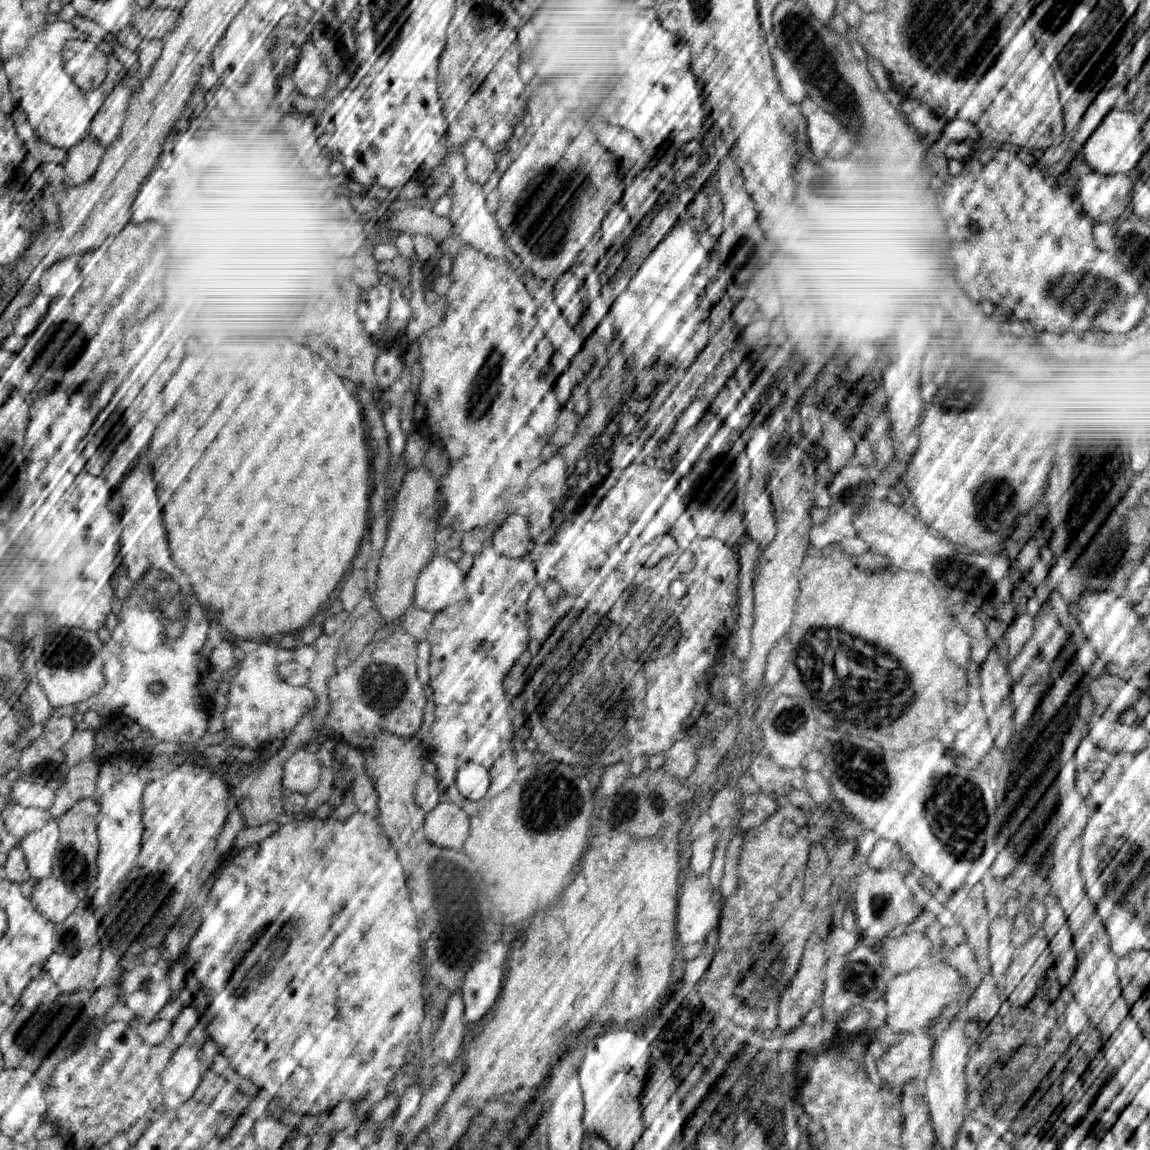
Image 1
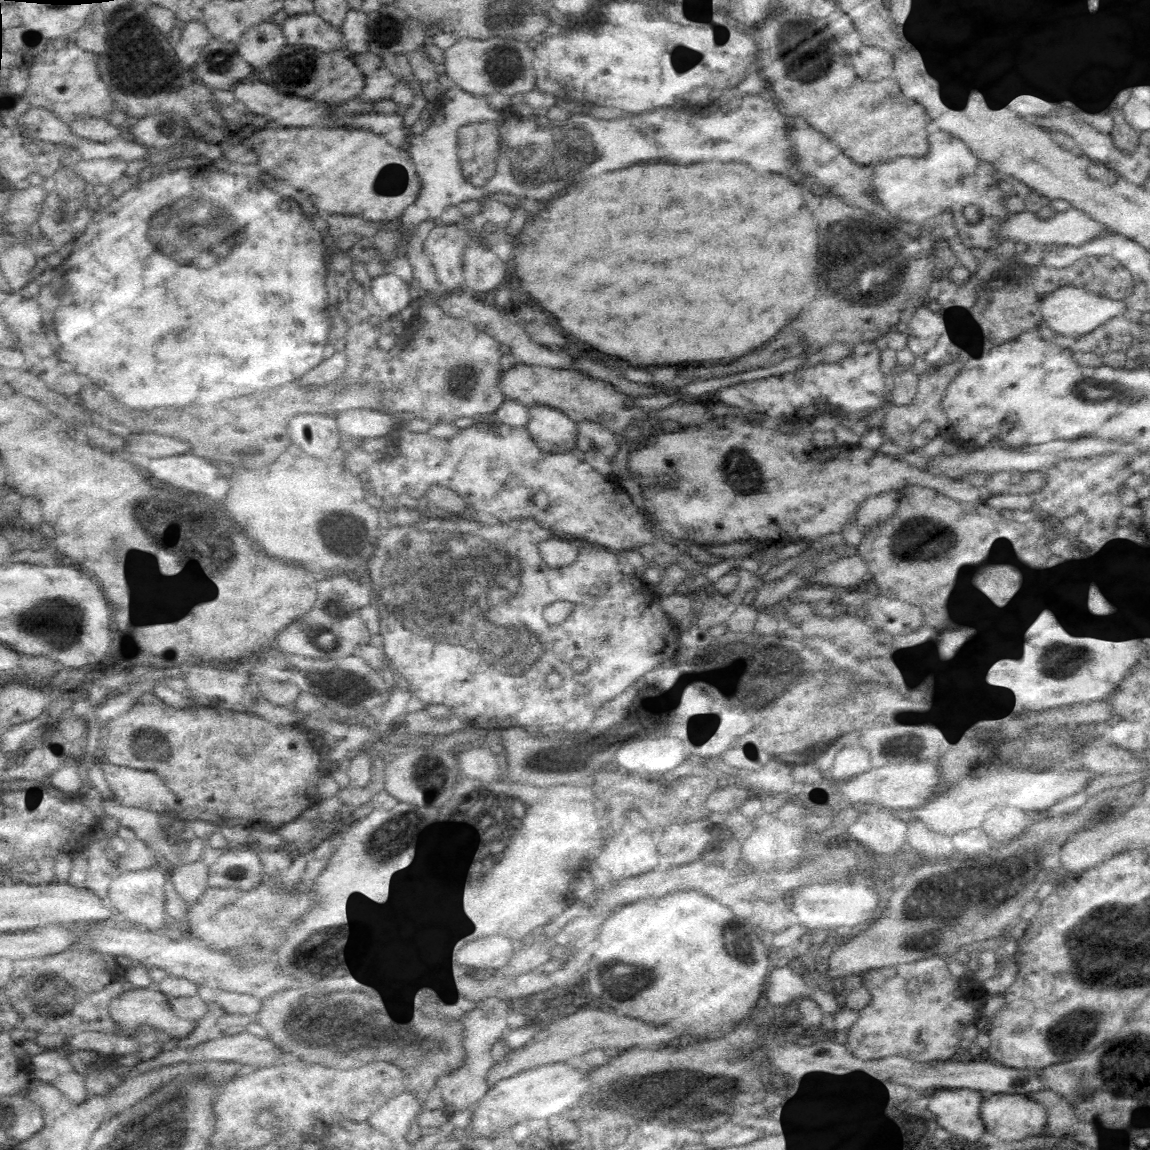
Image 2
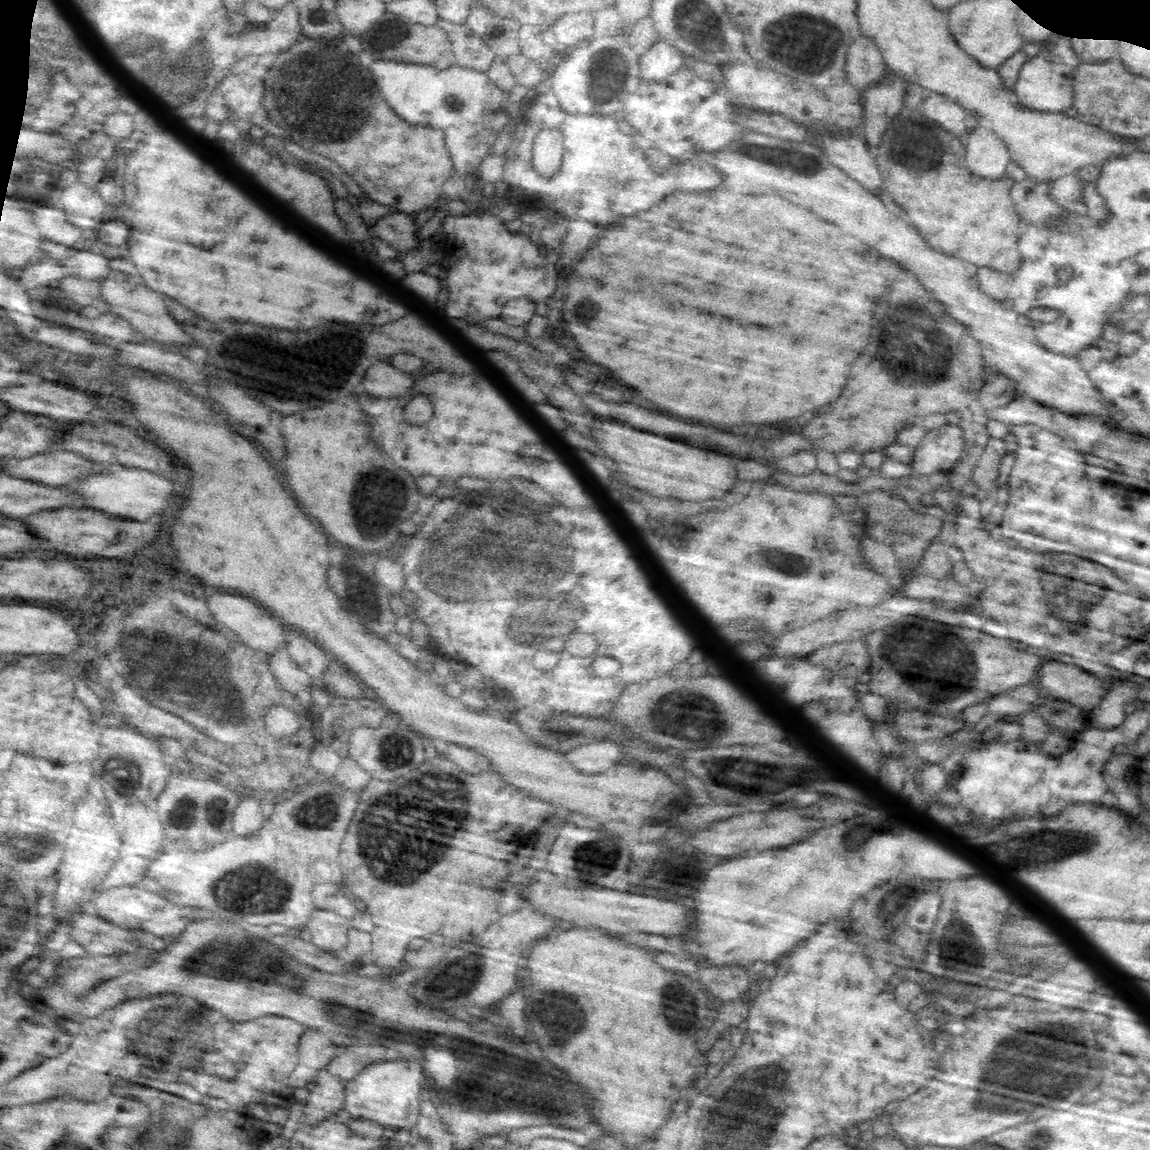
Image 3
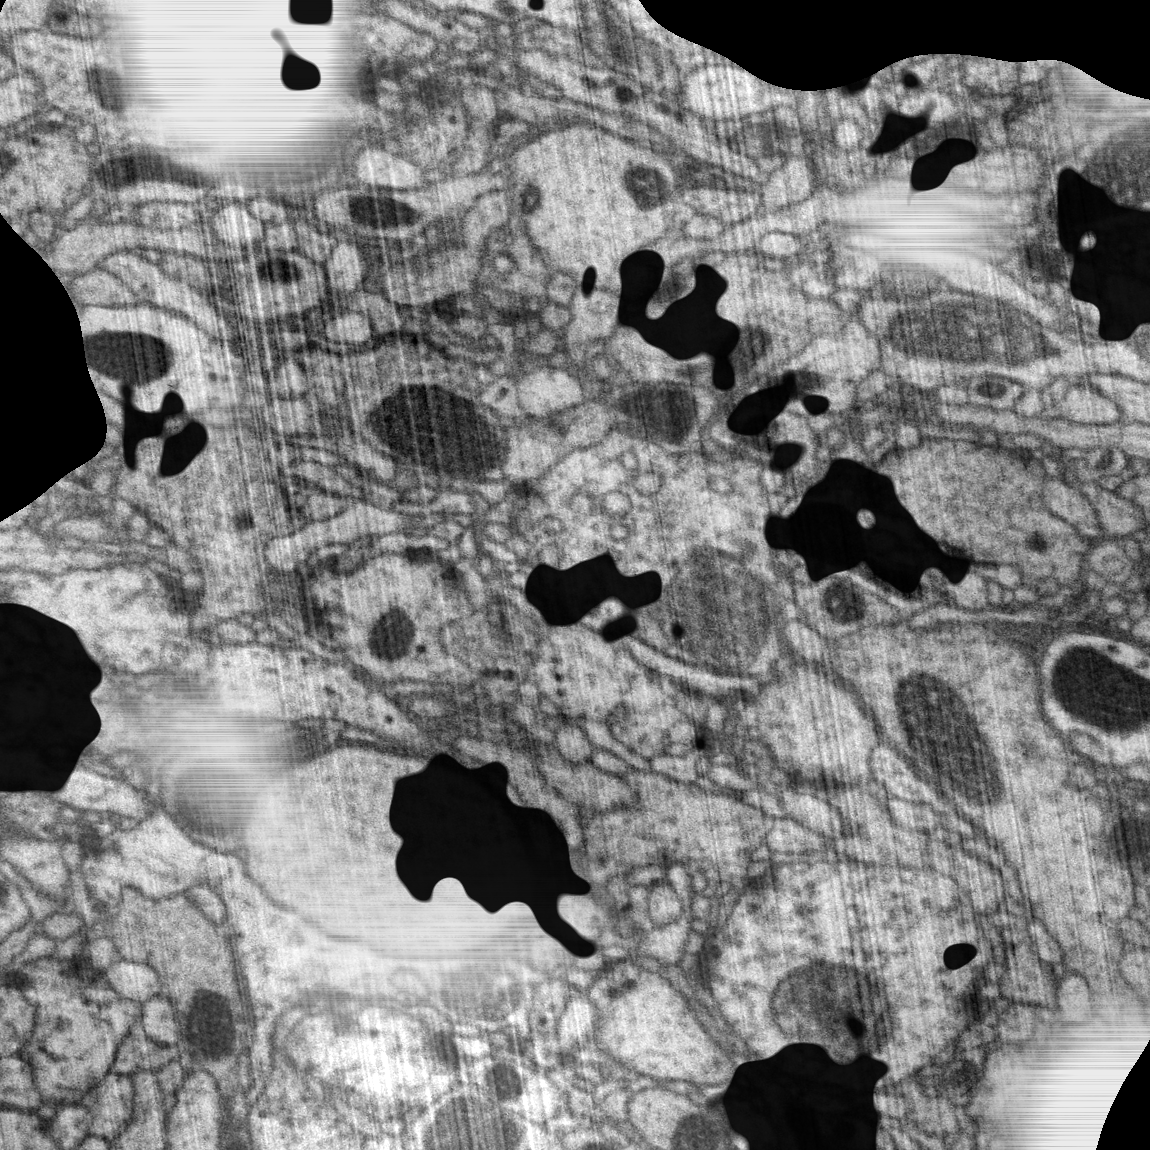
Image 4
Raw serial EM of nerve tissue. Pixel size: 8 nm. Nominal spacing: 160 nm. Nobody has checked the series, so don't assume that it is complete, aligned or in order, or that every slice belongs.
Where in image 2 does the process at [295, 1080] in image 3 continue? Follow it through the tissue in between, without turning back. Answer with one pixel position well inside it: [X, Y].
[393, 1119]

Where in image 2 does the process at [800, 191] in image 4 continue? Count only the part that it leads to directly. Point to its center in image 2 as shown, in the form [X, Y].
[466, 1086]

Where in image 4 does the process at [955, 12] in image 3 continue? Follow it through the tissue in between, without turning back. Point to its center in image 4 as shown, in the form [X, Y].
[112, 1110]

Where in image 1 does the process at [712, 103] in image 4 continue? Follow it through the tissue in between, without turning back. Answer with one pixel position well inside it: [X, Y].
[1124, 644]

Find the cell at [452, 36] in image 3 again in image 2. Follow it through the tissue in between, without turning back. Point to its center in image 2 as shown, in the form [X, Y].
[380, 81]

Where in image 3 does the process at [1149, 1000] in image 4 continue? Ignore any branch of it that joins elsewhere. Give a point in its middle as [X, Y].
[6, 233]

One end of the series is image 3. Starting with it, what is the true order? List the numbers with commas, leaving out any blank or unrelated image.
3, 1, 2, 4

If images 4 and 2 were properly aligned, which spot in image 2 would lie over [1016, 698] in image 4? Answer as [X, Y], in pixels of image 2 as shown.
[117, 583]

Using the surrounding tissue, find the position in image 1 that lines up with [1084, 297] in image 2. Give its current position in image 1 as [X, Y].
[290, 70]

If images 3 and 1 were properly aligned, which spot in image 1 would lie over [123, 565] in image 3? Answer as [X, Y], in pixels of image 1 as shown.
[678, 1023]

